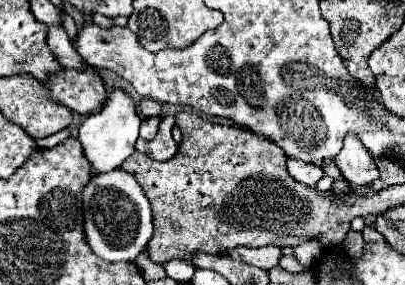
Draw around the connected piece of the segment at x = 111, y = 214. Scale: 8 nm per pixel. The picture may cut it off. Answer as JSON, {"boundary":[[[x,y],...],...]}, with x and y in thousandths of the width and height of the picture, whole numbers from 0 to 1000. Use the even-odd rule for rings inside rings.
{"boundary":[[[301,593],[272,600],[262,614],[237,614],[207,656],[207,804],[212,839],[227,881],[272,916],[336,916],[346,881],[375,832],[375,747],[370,705],[346,663],[341,635],[326,614],[311,614]]]}

